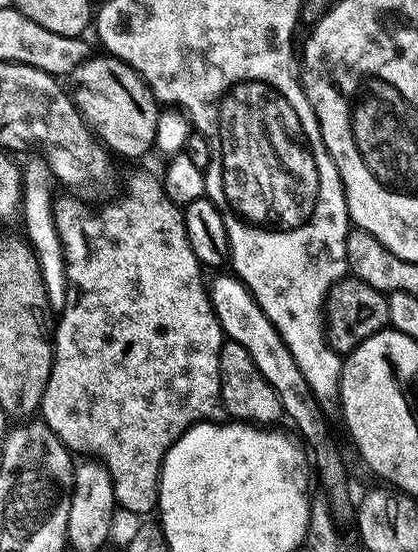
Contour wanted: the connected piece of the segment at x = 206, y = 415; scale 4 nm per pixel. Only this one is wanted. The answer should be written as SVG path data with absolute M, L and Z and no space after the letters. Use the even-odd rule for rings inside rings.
M136 174L132 178L132 196L126 202L118 202L114 206L108 206L101 214L92 215L86 207L80 202L72 202L69 206L57 205L55 207L55 218L57 232L60 234L61 244L64 245L64 259L67 262L67 281L68 281L68 299L66 300L65 310L59 315L60 323L54 326L54 349L52 352L52 367L50 368L50 380L46 384L46 392L40 401L39 417L54 432L54 436L58 436L58 440L63 444L69 452L75 452L80 456L95 456L103 461L104 466L110 472L112 483L114 484L114 496L116 497L117 507L121 511L129 510L132 514L148 514L157 509L160 504L160 473L162 472L162 464L166 452L170 452L172 445L182 437L191 426L196 426L200 422L215 422L225 417L226 411L220 400L220 349L224 347L226 335L221 330L216 313L212 311L212 301L208 299L206 289L205 271L202 269L202 263L194 256L194 248L190 248L190 240L186 232L186 224L184 223L184 212L181 207L170 200L170 196L164 191L164 183L159 177L151 178L148 174Z

